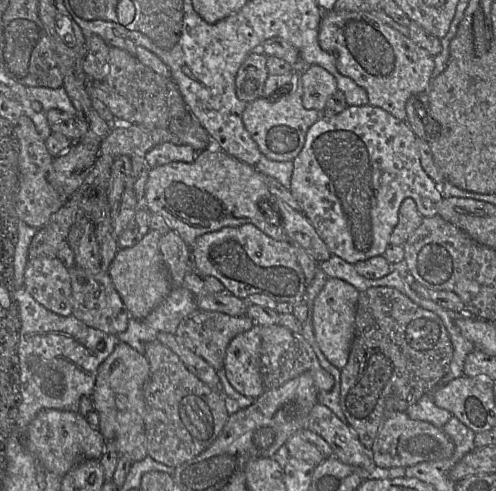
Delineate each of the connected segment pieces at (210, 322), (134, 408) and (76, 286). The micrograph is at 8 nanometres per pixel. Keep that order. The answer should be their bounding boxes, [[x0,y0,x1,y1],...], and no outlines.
[[174,310,255,370],[91,342,149,462],[68,265,130,335]]

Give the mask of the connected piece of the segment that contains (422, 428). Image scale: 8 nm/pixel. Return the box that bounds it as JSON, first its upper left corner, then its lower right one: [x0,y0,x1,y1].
[371,412,455,472]

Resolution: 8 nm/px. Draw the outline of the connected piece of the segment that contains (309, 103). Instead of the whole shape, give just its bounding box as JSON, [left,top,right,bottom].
[301,65,338,112]

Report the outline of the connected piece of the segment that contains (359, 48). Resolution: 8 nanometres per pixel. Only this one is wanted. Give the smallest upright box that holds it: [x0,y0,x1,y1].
[318,8,435,120]

